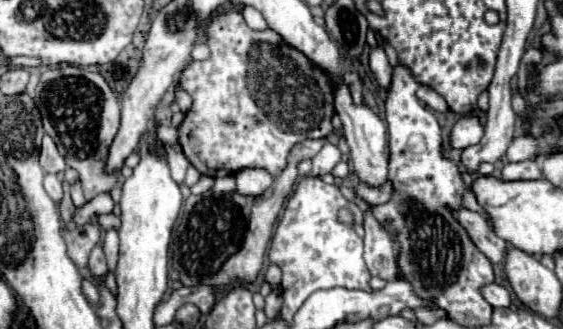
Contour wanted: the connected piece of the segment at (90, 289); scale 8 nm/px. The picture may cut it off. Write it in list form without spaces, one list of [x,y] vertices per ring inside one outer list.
[[[84,278],[82,280],[82,290],[84,290],[84,296],[92,302],[92,304],[96,304],[98,302],[98,288],[96,288],[96,282],[94,280],[90,280],[90,278]]]

